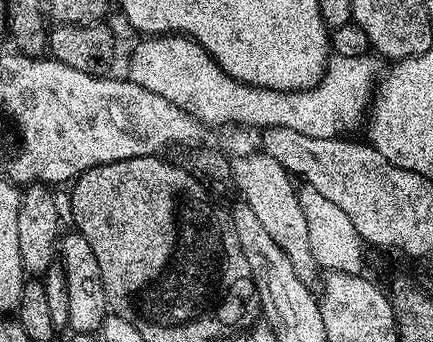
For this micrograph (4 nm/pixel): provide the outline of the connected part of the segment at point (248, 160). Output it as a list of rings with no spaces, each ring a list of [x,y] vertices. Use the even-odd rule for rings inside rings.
[[[248,154],[252,156],[235,157],[232,160],[232,173],[236,183],[236,192],[243,203],[254,210],[258,222],[262,222],[262,230],[278,242],[282,254],[290,258],[290,266],[298,274],[304,284],[315,285],[318,265],[314,254],[310,250],[310,230],[306,230],[306,214],[302,214],[300,193],[293,177],[274,158],[263,154]],[[257,155],[257,156],[256,156]]]

